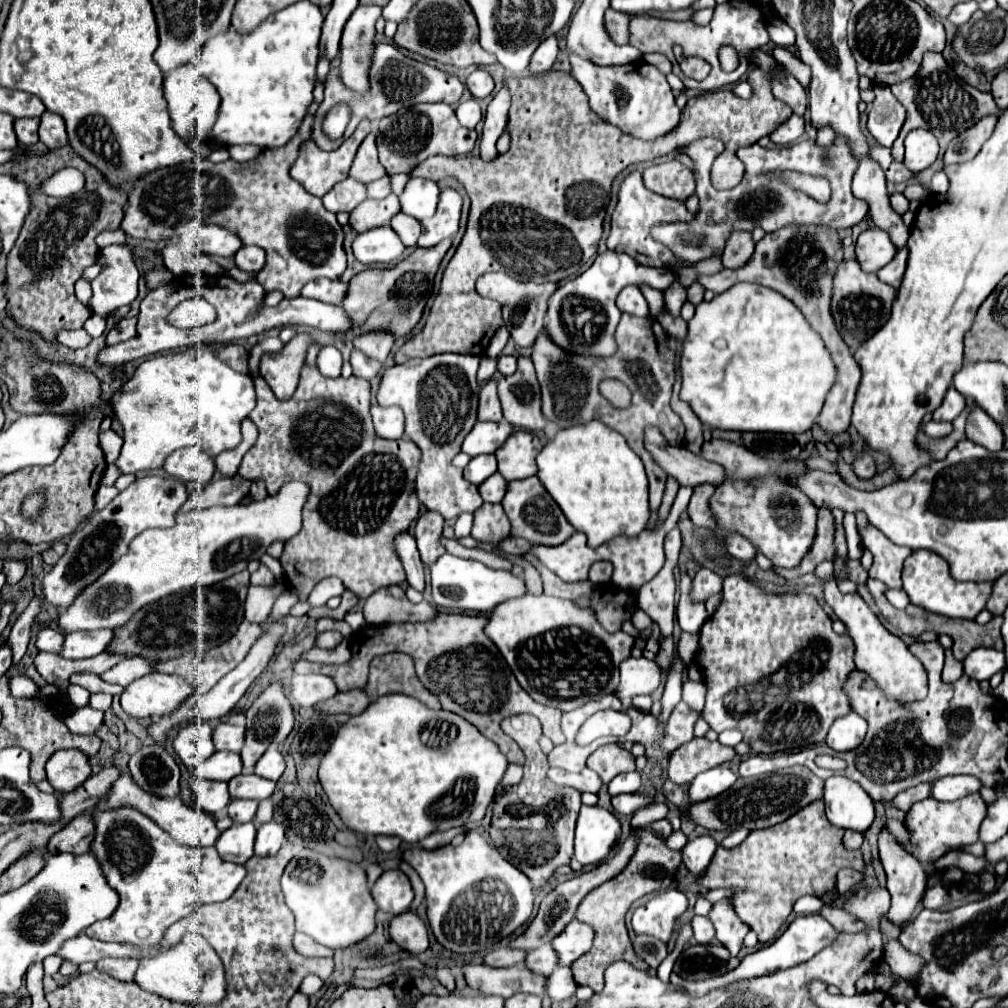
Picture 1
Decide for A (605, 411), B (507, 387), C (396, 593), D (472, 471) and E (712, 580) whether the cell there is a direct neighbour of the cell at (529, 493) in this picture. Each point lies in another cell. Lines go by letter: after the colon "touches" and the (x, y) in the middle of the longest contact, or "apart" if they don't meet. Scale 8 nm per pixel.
A: apart
B: apart
C: apart
D: apart
E: apart

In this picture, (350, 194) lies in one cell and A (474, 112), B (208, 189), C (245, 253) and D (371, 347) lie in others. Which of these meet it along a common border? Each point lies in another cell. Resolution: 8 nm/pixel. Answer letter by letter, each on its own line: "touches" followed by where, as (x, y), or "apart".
A: apart
B: touches (326, 207)
C: apart
D: apart

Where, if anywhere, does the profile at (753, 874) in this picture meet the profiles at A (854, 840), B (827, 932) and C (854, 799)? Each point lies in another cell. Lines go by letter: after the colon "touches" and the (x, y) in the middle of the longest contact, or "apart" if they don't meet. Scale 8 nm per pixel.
A: touches (845, 846)
B: touches (779, 932)
C: touches (828, 818)

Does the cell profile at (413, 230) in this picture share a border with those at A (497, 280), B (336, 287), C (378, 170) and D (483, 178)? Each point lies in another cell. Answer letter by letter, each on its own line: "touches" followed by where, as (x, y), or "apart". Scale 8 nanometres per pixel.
A: apart
B: apart
C: apart
D: apart

